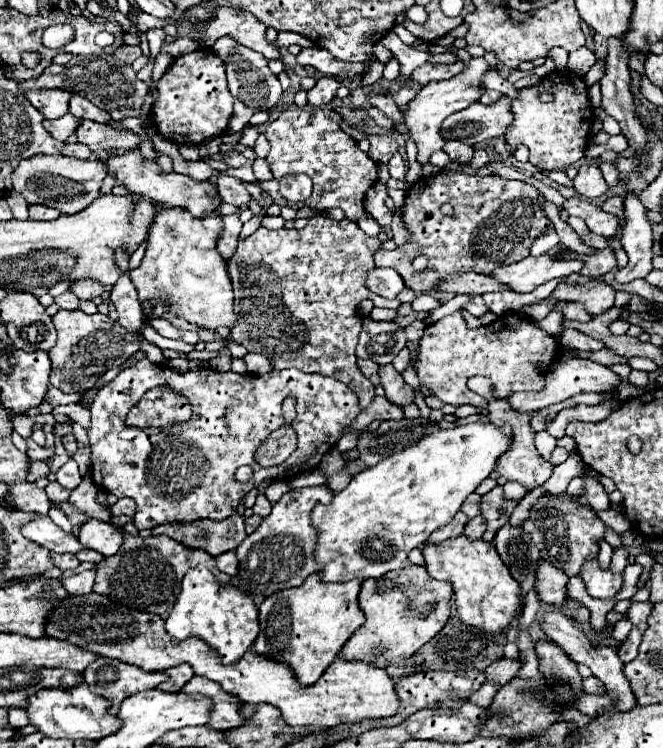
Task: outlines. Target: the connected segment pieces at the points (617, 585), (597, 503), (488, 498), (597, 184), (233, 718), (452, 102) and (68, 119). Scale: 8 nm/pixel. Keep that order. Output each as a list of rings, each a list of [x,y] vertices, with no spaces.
[[[597,557],[583,563],[579,577],[583,579],[583,583],[587,587],[587,593],[597,599],[611,599],[623,587],[623,573],[603,571],[597,563]]]
[[[583,477],[585,479],[585,499],[589,501],[589,505],[595,509],[595,511],[605,511],[611,507],[609,503],[609,495],[605,493],[603,485],[595,483],[591,477]]]
[[[503,487],[491,489],[487,495],[483,495],[481,503],[481,515],[487,519],[487,531],[483,533],[483,541],[491,543],[495,533],[509,521],[513,509],[517,507],[517,501],[509,501],[503,495]]]
[[[585,163],[585,165],[581,165],[577,177],[573,179],[573,183],[575,183],[575,191],[581,197],[587,197],[587,199],[601,197],[609,189],[597,163]]]
[[[195,675],[191,679],[191,683],[187,683],[183,693],[187,693],[187,695],[203,693],[203,695],[211,697],[215,709],[211,711],[211,723],[207,723],[207,727],[215,727],[219,731],[227,731],[227,729],[235,729],[235,727],[245,725],[245,719],[241,717],[243,701],[237,699],[235,695],[225,693],[219,683],[213,683],[209,679],[205,679],[205,677],[197,677]]]
[[[473,57],[469,67],[455,75],[453,79],[447,79],[447,81],[431,81],[427,83],[419,95],[409,103],[407,111],[403,111],[403,117],[405,117],[405,125],[409,127],[411,131],[411,137],[413,141],[417,143],[417,161],[423,165],[429,161],[429,155],[437,149],[441,149],[445,145],[445,139],[441,139],[439,135],[439,127],[443,123],[445,117],[449,117],[451,113],[455,111],[461,111],[461,109],[467,109],[471,103],[479,101],[479,97],[485,93],[485,85],[483,85],[483,75],[491,69],[491,65],[487,65],[487,61],[483,57]]]
[[[67,113],[67,115],[63,115],[63,117],[55,119],[55,121],[51,121],[51,119],[45,119],[45,121],[43,121],[45,129],[47,129],[57,141],[67,141],[67,139],[73,135],[77,123],[79,123],[79,119],[75,119],[71,113]]]

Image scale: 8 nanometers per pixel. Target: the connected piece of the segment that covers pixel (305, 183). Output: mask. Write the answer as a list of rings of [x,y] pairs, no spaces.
[[[303,173],[285,175],[279,179],[279,193],[289,201],[305,201],[311,195],[311,179]]]

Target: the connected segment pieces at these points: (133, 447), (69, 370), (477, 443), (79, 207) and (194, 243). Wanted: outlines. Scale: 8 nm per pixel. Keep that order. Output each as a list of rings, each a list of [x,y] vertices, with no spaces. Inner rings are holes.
[[[141,359],[135,367],[123,369],[111,383],[107,383],[103,389],[99,389],[91,411],[91,429],[89,429],[89,443],[91,443],[91,477],[95,485],[103,487],[107,493],[113,493],[117,497],[131,497],[137,503],[135,513],[135,527],[137,529],[153,529],[163,523],[185,523],[195,519],[227,519],[235,513],[241,499],[251,491],[257,489],[265,479],[289,479],[297,471],[311,471],[319,465],[321,457],[335,447],[343,431],[357,419],[361,413],[357,395],[347,389],[343,383],[331,377],[321,375],[309,375],[297,369],[283,369],[283,371],[271,371],[267,375],[239,375],[239,373],[221,373],[211,367],[201,367],[197,371],[185,371],[177,373],[167,365],[155,365],[149,359]],[[153,387],[169,387],[175,393],[183,395],[193,415],[189,421],[171,425],[165,431],[163,429],[133,429],[125,425],[127,411]],[[285,397],[295,399],[295,411],[297,417],[293,419],[293,429],[299,437],[299,447],[295,453],[277,467],[263,469],[255,463],[255,447],[275,429],[283,425],[283,411],[281,403]],[[241,465],[253,467],[253,477],[247,483],[239,483],[235,479],[235,471]]]
[[[61,309],[53,317],[53,325],[57,329],[57,343],[49,351],[51,359],[51,379],[49,383],[63,393],[77,393],[93,389],[97,379],[109,371],[111,367],[123,365],[133,353],[141,351],[141,339],[123,329],[119,323],[111,321],[107,315],[95,313],[85,315],[83,311],[65,311]]]
[[[487,419],[471,425],[437,429],[431,435],[423,437],[419,443],[379,461],[375,467],[369,467],[355,475],[347,489],[333,497],[331,505],[319,505],[313,511],[313,523],[319,529],[319,541],[315,557],[323,565],[323,581],[339,583],[351,579],[369,579],[383,577],[389,571],[395,571],[405,565],[407,553],[427,537],[449,523],[455,513],[461,509],[467,495],[471,495],[483,479],[495,469],[497,459],[509,449],[513,431],[507,423],[493,425]]]
[[[35,155],[23,159],[11,177],[13,177],[13,189],[19,191],[27,199],[27,203],[49,205],[69,215],[83,211],[93,199],[99,197],[99,189],[105,175],[107,171],[103,163],[97,159],[77,161],[63,155]]]
[[[161,207],[157,211],[155,221],[149,231],[149,243],[147,253],[143,257],[143,263],[131,271],[131,279],[139,291],[139,299],[155,299],[165,301],[171,311],[177,317],[187,319],[189,323],[195,323],[203,329],[217,329],[217,327],[233,327],[235,313],[233,313],[233,289],[231,279],[227,273],[227,263],[217,251],[217,239],[223,231],[223,221],[219,213],[207,211],[203,217],[193,217],[189,211],[181,207]]]

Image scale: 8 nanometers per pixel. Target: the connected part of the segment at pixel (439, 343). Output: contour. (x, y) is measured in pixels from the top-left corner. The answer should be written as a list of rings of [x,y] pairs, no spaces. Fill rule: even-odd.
[[[455,311],[453,315],[447,315],[425,329],[417,355],[417,375],[419,381],[427,385],[443,403],[453,407],[473,405],[485,409],[487,401],[469,391],[469,377],[489,375],[495,385],[493,393],[497,397],[507,397],[509,393],[540,391],[543,389],[543,373],[555,361],[557,351],[557,339],[521,315],[503,315],[487,327],[469,329],[461,313]]]

